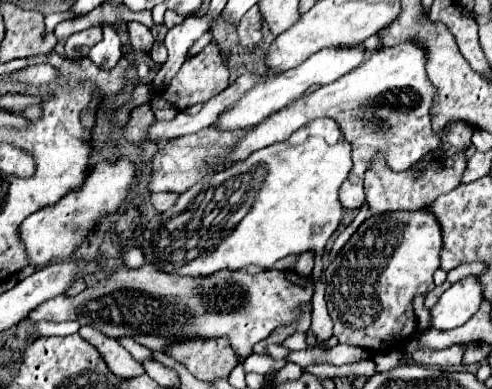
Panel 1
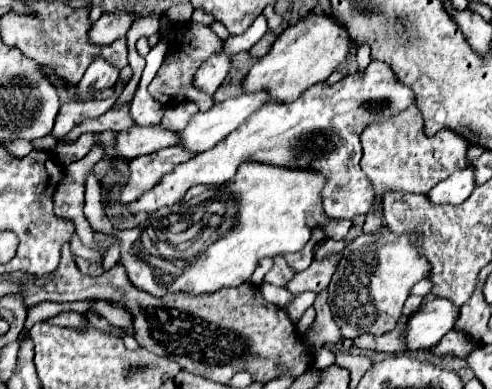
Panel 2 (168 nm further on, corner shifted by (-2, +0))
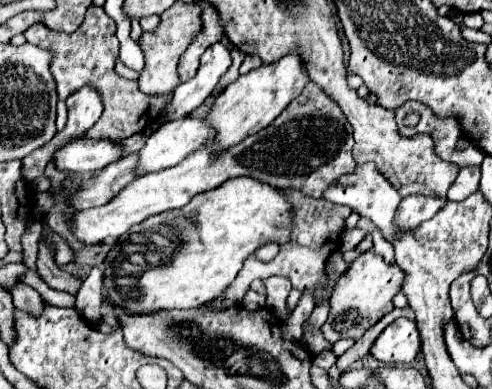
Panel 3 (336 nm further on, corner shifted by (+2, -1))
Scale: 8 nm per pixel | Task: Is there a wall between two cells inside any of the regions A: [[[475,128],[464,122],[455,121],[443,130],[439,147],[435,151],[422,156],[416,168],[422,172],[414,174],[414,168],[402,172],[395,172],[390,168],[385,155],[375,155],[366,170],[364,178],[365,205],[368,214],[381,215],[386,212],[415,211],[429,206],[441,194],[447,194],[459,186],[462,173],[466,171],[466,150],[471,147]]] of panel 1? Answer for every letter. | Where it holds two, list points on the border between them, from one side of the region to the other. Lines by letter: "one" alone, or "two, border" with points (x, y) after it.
A: one

